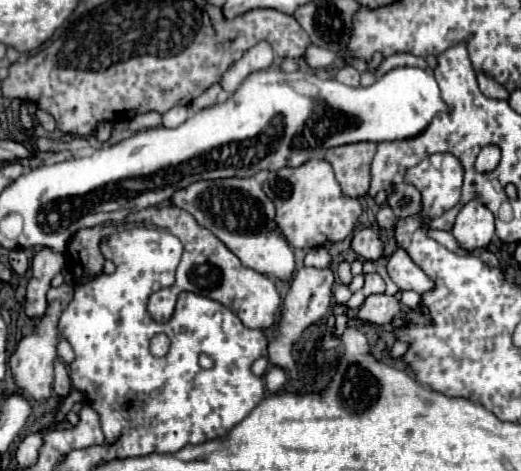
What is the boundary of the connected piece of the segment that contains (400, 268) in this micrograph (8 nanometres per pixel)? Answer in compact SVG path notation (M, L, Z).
M398 248L388 258L388 274L400 290L414 290L418 294L434 290L434 282L430 280L430 276L426 276L426 272L410 260L406 250Z

